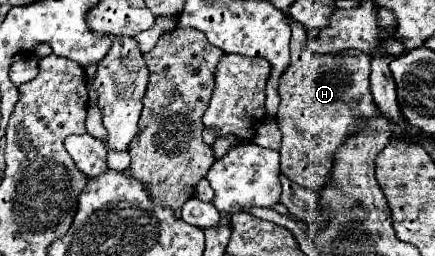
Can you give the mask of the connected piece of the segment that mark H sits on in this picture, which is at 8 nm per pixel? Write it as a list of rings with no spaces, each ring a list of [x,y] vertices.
[[[291,22],[291,30],[293,30],[293,36],[291,36],[291,62],[289,62],[287,70],[285,70],[285,72],[281,74],[281,78],[279,78],[279,98],[281,98],[281,102],[279,102],[279,110],[277,110],[277,114],[275,114],[277,126],[279,126],[281,134],[283,134],[283,144],[281,144],[281,148],[279,148],[279,154],[281,154],[281,172],[283,172],[289,180],[293,180],[293,182],[297,182],[297,184],[301,184],[301,186],[307,186],[307,188],[311,188],[311,190],[321,190],[321,188],[327,184],[327,174],[329,174],[331,168],[333,168],[333,154],[335,154],[335,150],[345,142],[345,138],[347,138],[349,134],[353,134],[355,130],[359,130],[359,128],[357,128],[359,124],[363,124],[363,122],[365,122],[367,118],[371,118],[371,116],[379,116],[377,106],[375,106],[375,102],[373,102],[373,98],[371,98],[371,92],[369,92],[371,54],[361,52],[361,50],[341,50],[341,52],[335,52],[335,54],[313,54],[313,52],[307,48],[307,30],[303,30],[303,26],[299,26],[297,22]]]

